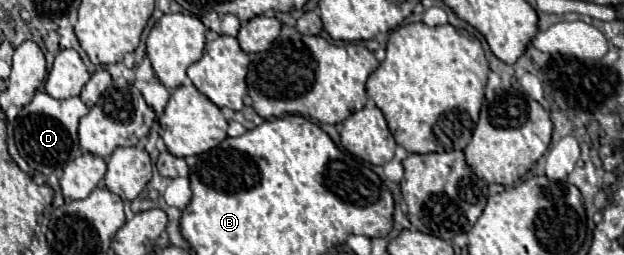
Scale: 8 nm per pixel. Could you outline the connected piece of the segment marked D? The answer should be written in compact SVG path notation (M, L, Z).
M36 92L32 102L22 108L18 118L16 148L20 156L42 174L58 172L82 154L78 144L78 122L84 114L88 114L88 108L80 98L56 100L44 92Z

